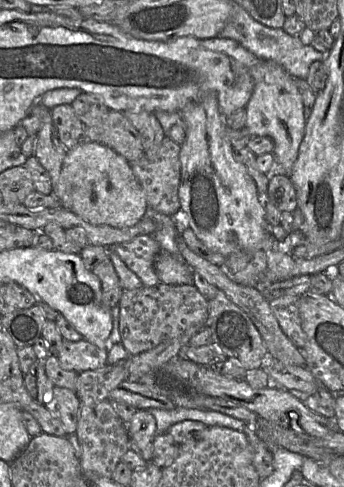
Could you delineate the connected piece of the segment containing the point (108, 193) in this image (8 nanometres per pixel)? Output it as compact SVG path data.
M83 138L67 150L54 197L60 206L94 225L130 227L147 209L145 194L130 163L111 148Z

